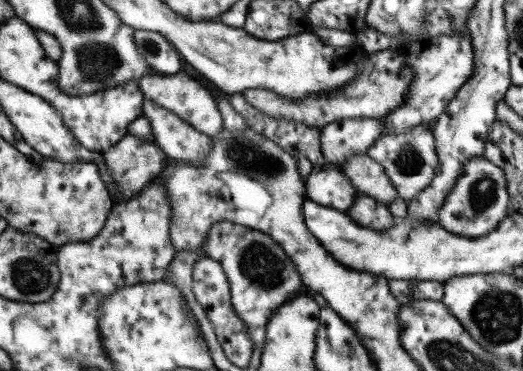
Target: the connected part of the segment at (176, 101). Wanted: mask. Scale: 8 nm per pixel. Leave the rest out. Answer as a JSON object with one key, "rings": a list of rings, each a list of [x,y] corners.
{"rings":[[[150,73],[138,81],[138,87],[144,101],[147,100],[151,104],[163,108],[163,110],[174,113],[179,119],[182,119],[185,123],[188,123],[199,131],[199,133],[203,133],[207,137],[211,138],[217,135],[223,128],[221,114],[213,97],[211,97],[211,93],[205,87],[201,87],[197,81],[189,79],[183,73],[175,73],[175,75]]]}

